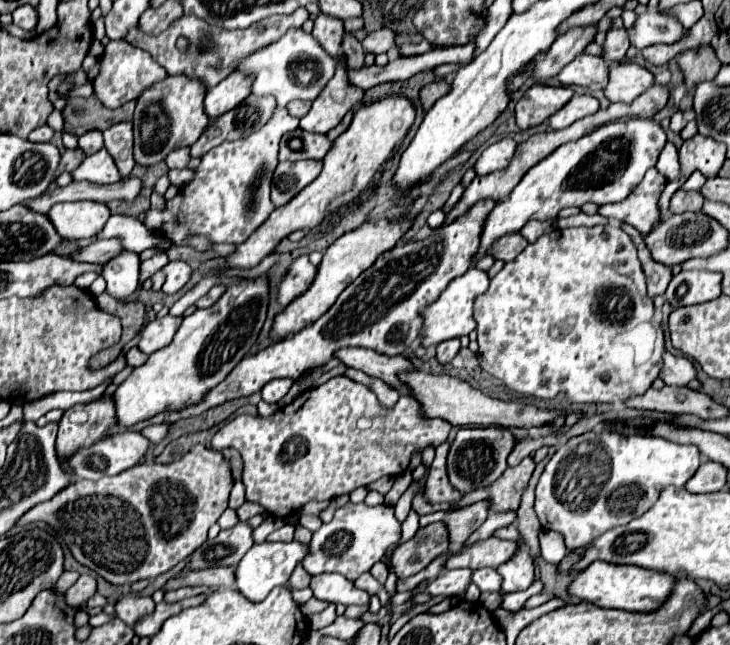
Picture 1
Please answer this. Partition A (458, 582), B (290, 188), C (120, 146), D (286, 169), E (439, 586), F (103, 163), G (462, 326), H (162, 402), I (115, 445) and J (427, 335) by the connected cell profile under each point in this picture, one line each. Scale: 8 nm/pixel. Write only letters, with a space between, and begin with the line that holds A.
A E
B D
C
F
G J
H
I

